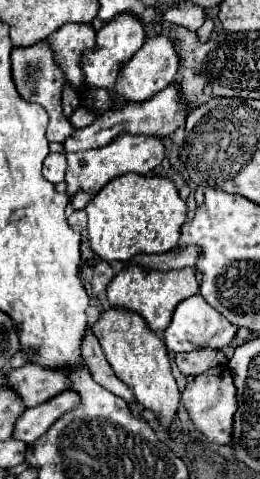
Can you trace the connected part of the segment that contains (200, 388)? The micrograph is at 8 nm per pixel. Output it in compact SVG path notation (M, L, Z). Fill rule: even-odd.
M226 366L210 368L198 374L192 382L188 382L182 392L182 404L188 410L188 416L198 432L202 432L212 442L228 444L232 432L232 416L236 412L236 388L232 382L232 374Z

